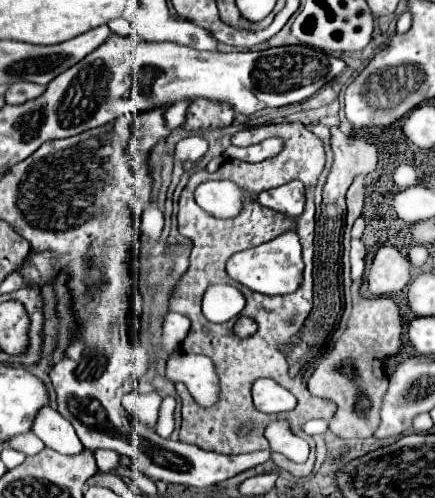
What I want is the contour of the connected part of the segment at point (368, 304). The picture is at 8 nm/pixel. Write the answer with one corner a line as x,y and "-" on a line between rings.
352,285
352,313
346,331
304,375
312,395
336,403
336,413
330,419
328,429
338,437
374,435
380,425
382,397
388,387
384,359
396,355
402,347
402,319
398,305
390,297
362,297
358,289
358,285

